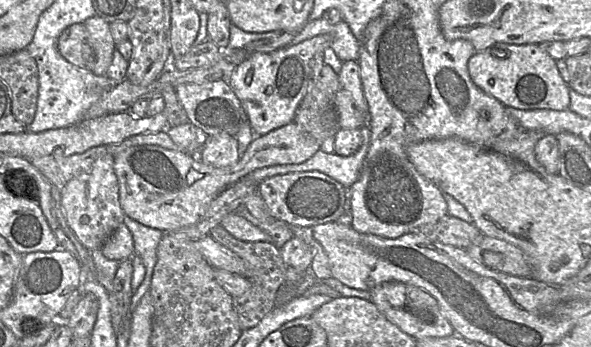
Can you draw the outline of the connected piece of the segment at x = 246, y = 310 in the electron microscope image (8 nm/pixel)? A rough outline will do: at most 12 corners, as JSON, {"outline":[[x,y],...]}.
{"outline":[[221,225],[209,236],[242,258],[250,287],[234,297],[241,330],[276,307],[286,288],[280,249],[237,240]]}

